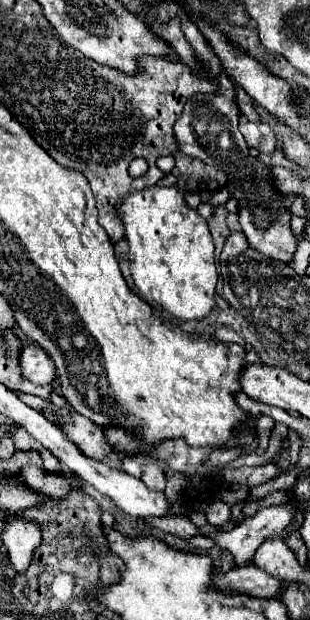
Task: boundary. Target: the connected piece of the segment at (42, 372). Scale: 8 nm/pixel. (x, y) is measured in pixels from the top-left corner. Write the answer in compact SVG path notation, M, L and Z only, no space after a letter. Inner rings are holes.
M23 347L19 353L21 375L37 385L47 385L55 379L55 365L41 347Z

